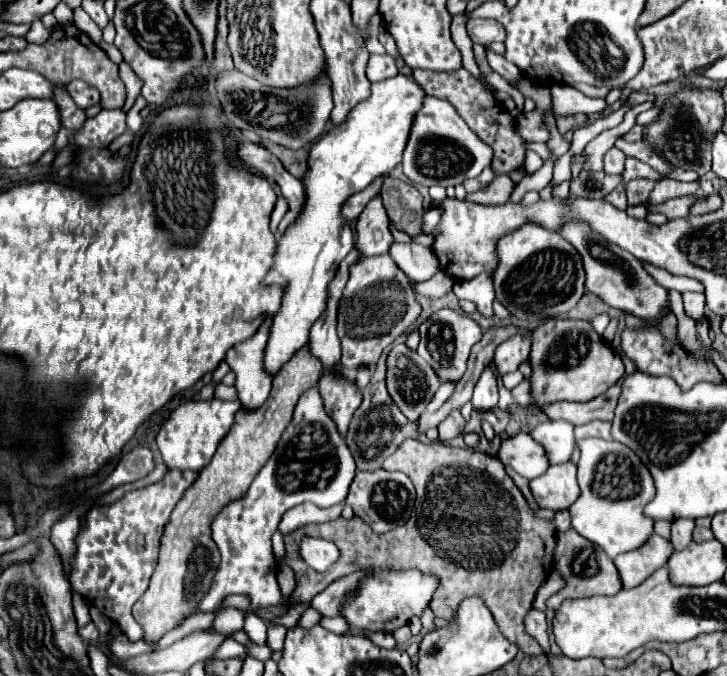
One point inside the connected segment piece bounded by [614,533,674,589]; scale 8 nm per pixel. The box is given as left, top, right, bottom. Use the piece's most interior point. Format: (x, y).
(634, 567)

